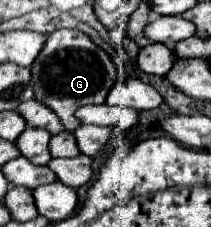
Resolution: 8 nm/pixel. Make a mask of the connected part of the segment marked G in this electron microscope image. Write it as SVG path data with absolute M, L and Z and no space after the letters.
M57 29L55 33L51 33L45 41L43 51L31 65L31 75L35 99L53 109L69 131L75 131L81 125L81 121L77 121L75 117L75 111L83 105L105 103L107 93L121 79L119 67L113 57L77 29Z

